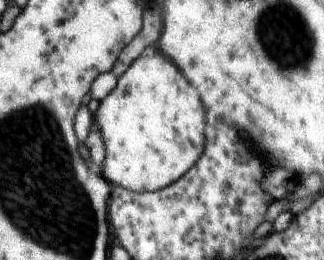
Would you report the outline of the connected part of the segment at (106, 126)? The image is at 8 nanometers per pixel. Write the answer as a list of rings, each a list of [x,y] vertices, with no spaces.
[[[151,51],[135,59],[118,78],[116,88],[101,103],[94,104],[93,121],[99,128],[105,148],[102,176],[110,186],[115,184],[132,192],[157,191],[177,181],[197,163],[203,153],[207,113],[201,97],[189,83],[171,59]]]

